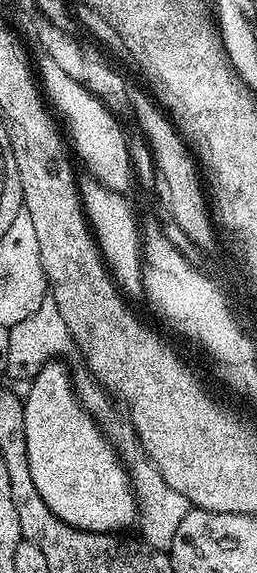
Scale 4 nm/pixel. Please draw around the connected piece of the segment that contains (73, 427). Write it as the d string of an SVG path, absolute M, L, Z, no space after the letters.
M59 360L47 362L30 379L27 398L22 399L25 416L25 448L29 460L29 476L33 476L33 485L37 488L41 500L65 524L78 530L94 534L113 534L127 532L136 525L139 516L139 505L135 499L135 489L127 474L119 452L111 444L111 439L103 433L102 426L96 422L86 408L79 403L75 395L73 374L63 367Z

